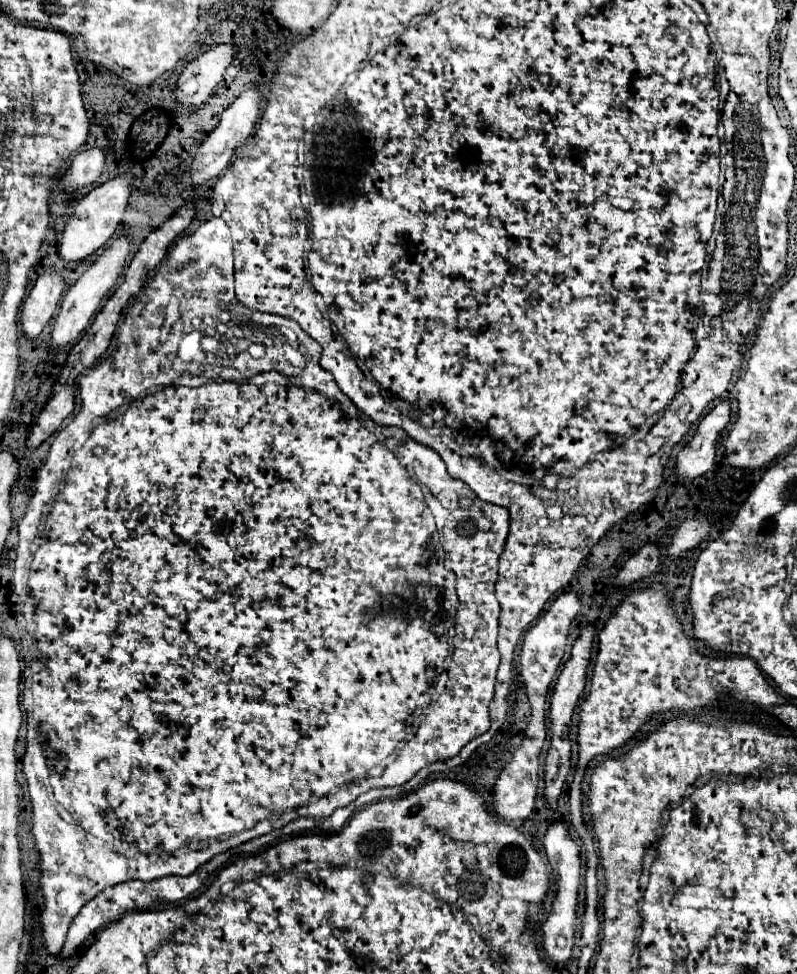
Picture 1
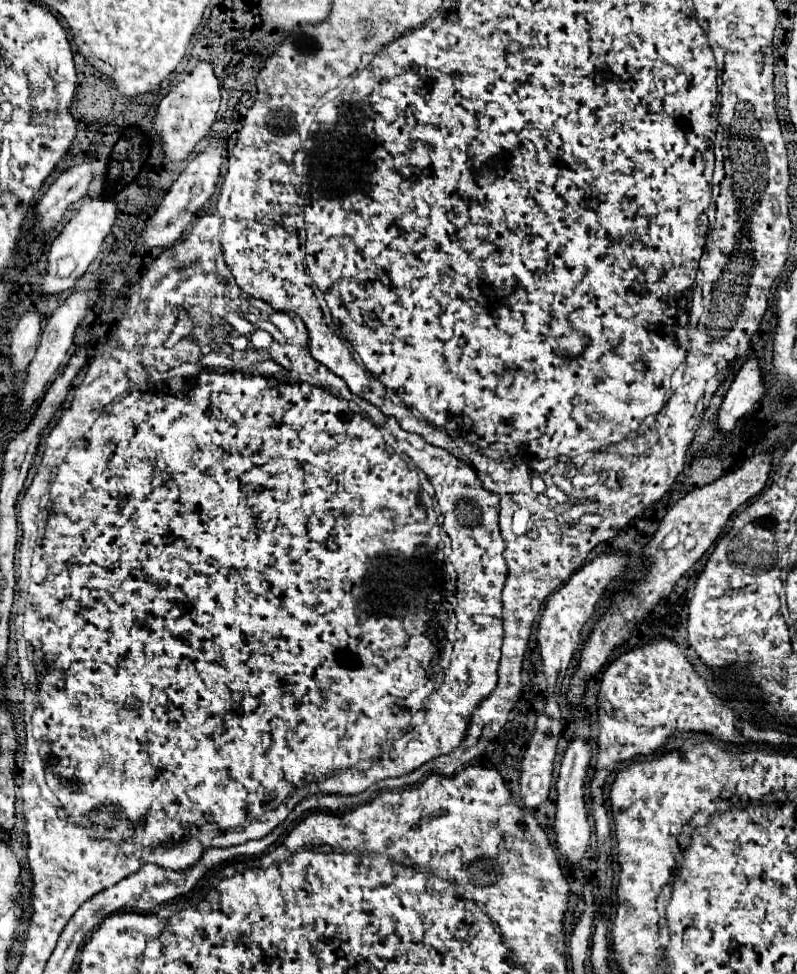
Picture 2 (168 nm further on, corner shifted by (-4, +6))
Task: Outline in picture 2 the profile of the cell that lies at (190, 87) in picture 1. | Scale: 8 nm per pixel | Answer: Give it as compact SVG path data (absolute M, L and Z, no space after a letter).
M199 62L191 74L187 74L177 86L173 86L173 90L159 102L157 114L153 118L153 130L163 140L165 159L181 162L195 152L195 146L209 136L211 126L217 120L219 100L219 82L213 74L211 64L207 62Z

